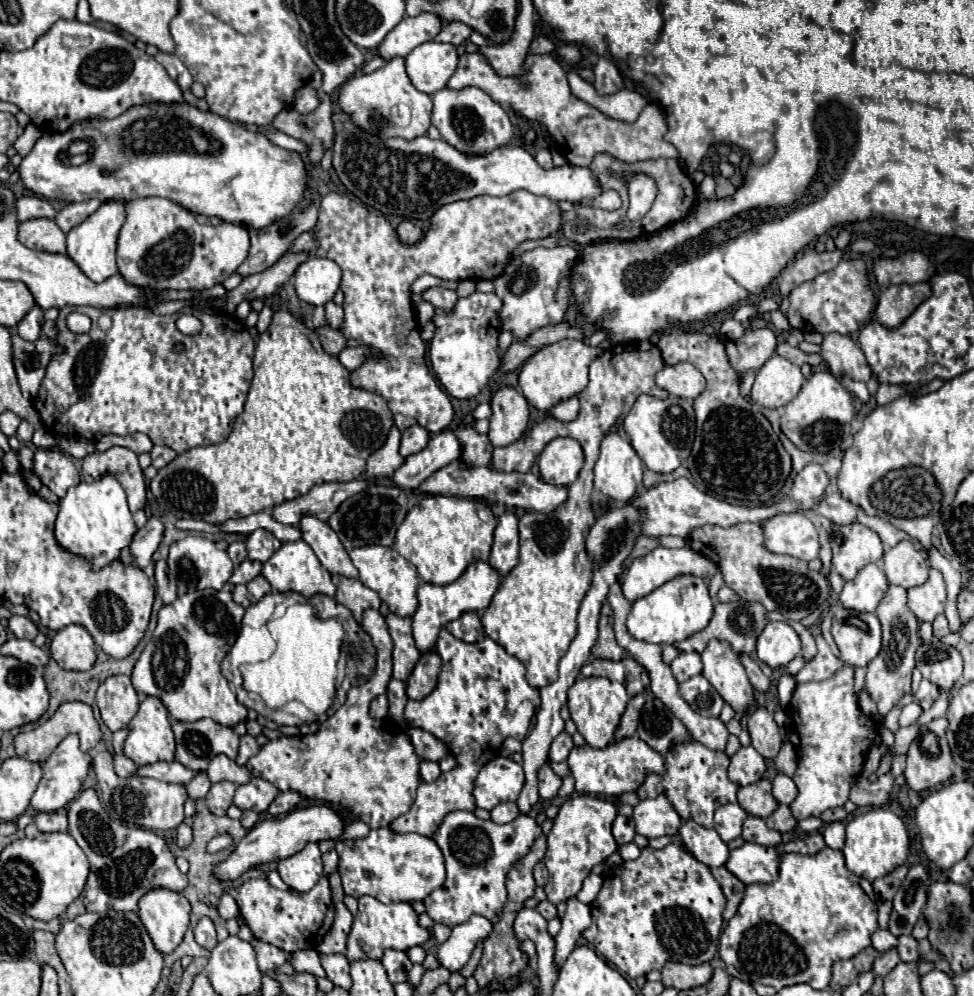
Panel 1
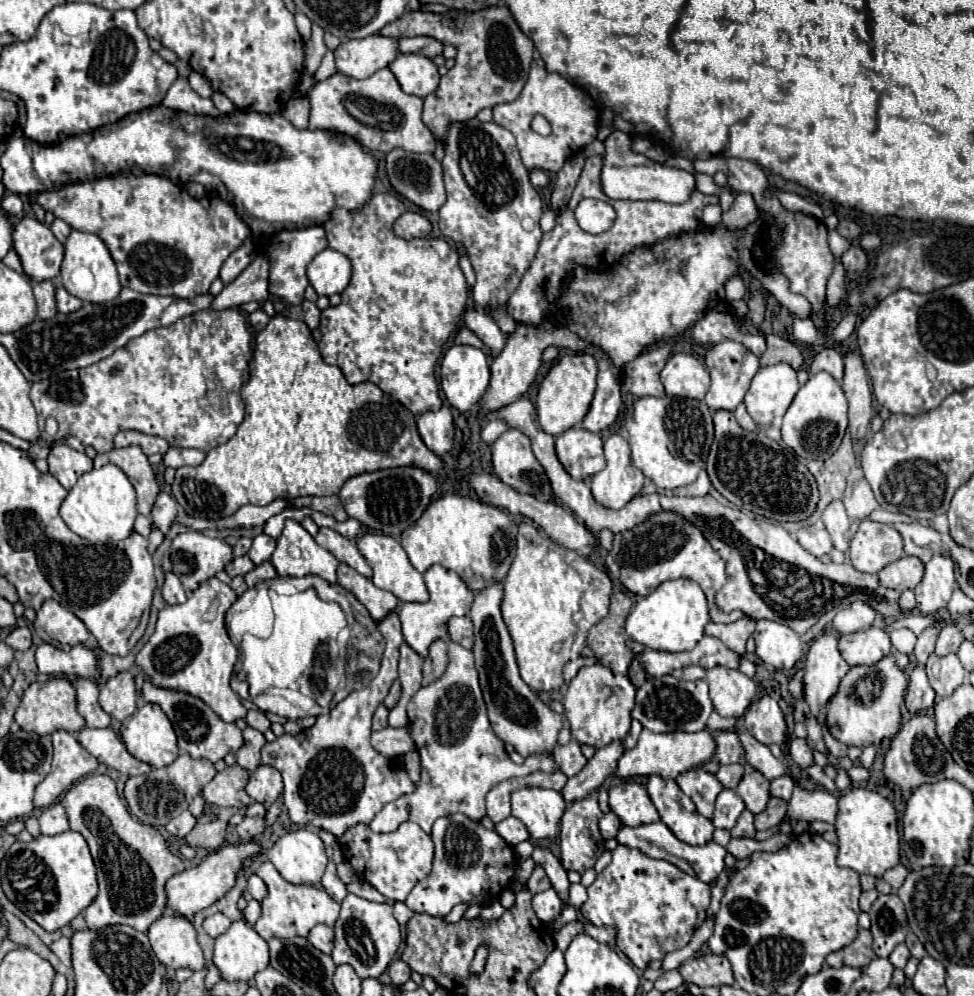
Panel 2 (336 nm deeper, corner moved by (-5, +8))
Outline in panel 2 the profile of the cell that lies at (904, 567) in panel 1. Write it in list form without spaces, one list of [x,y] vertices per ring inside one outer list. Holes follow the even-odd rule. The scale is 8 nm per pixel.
[[[907,555],[879,571],[881,585],[897,591],[915,589],[921,577],[923,577],[923,563],[917,557],[907,557]]]

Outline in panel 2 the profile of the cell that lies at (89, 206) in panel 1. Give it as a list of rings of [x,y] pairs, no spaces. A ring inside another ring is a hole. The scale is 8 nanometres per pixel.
[[[55,219],[53,223],[51,223],[51,231],[53,231],[53,235],[63,243],[67,237],[69,237],[69,233],[71,233],[71,227],[65,223],[65,221],[61,221],[61,219]]]

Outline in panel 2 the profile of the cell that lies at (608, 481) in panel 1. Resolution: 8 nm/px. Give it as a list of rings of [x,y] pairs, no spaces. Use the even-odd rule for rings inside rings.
[[[613,433],[605,441],[605,459],[607,467],[591,479],[591,493],[599,505],[605,505],[607,509],[621,509],[639,495],[645,475],[631,467],[629,443],[619,433]]]

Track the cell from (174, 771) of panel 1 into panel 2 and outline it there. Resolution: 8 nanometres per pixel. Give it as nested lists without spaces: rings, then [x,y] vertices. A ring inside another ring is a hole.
[[[83,727],[77,733],[77,741],[83,745],[85,751],[89,751],[99,763],[105,763],[107,767],[125,773],[125,775],[143,775],[149,773],[151,767],[139,759],[135,759],[121,739],[107,727],[107,729],[89,729]]]

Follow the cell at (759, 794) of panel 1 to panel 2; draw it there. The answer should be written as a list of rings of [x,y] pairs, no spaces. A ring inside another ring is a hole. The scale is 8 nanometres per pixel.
[[[755,769],[747,771],[735,789],[751,813],[761,813],[769,801],[769,781]]]

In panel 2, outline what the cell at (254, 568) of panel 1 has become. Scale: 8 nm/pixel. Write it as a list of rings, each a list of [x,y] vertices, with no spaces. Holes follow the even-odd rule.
[[[243,555],[243,557],[235,557],[235,559],[225,567],[225,573],[227,573],[229,577],[237,577],[237,575],[249,573],[253,567],[255,567],[253,561],[251,561],[247,555]]]

